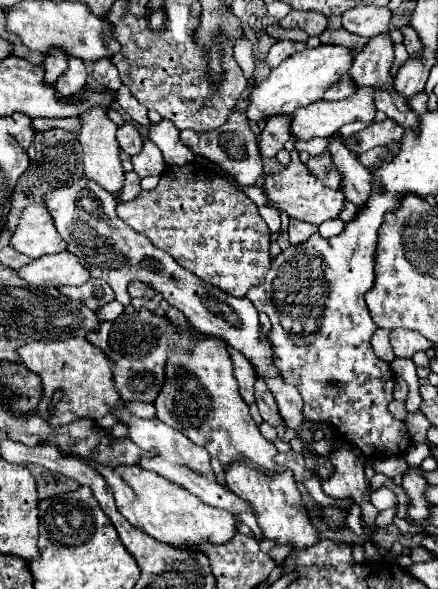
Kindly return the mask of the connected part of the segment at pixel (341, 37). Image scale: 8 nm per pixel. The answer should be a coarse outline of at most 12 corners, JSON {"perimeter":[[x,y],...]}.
{"perimeter":[[339,30],[321,32],[323,44],[341,44],[361,50],[367,44],[357,34]]}

